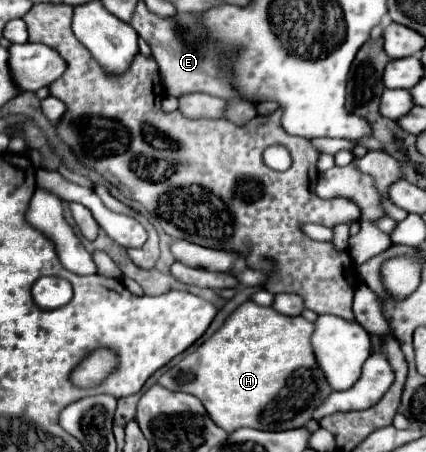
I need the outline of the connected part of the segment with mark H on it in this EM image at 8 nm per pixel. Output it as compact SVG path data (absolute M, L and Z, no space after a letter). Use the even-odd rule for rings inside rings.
M247 301L195 353L173 365L159 385L199 397L211 419L227 433L241 427L263 431L303 427L315 407L333 393L311 347L313 331L315 325L303 317L287 317L273 307ZM273 399L275 411L265 411Z

